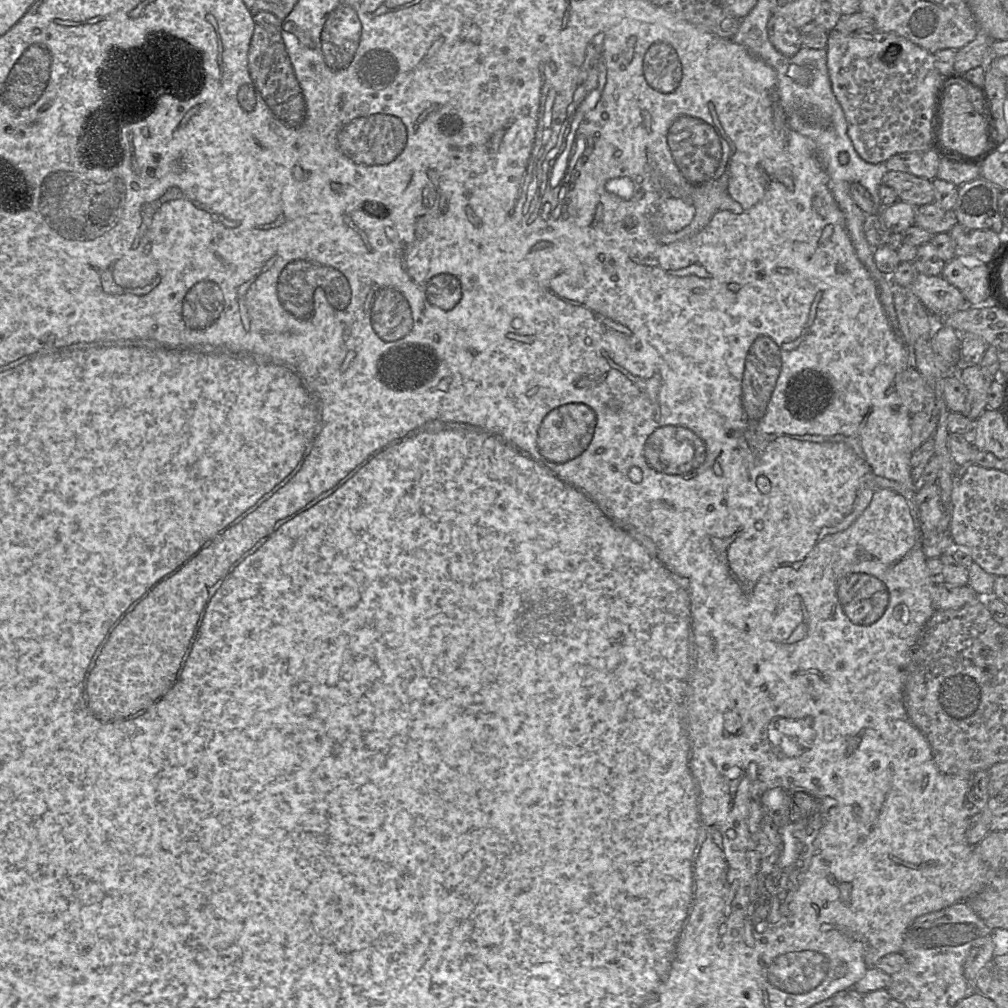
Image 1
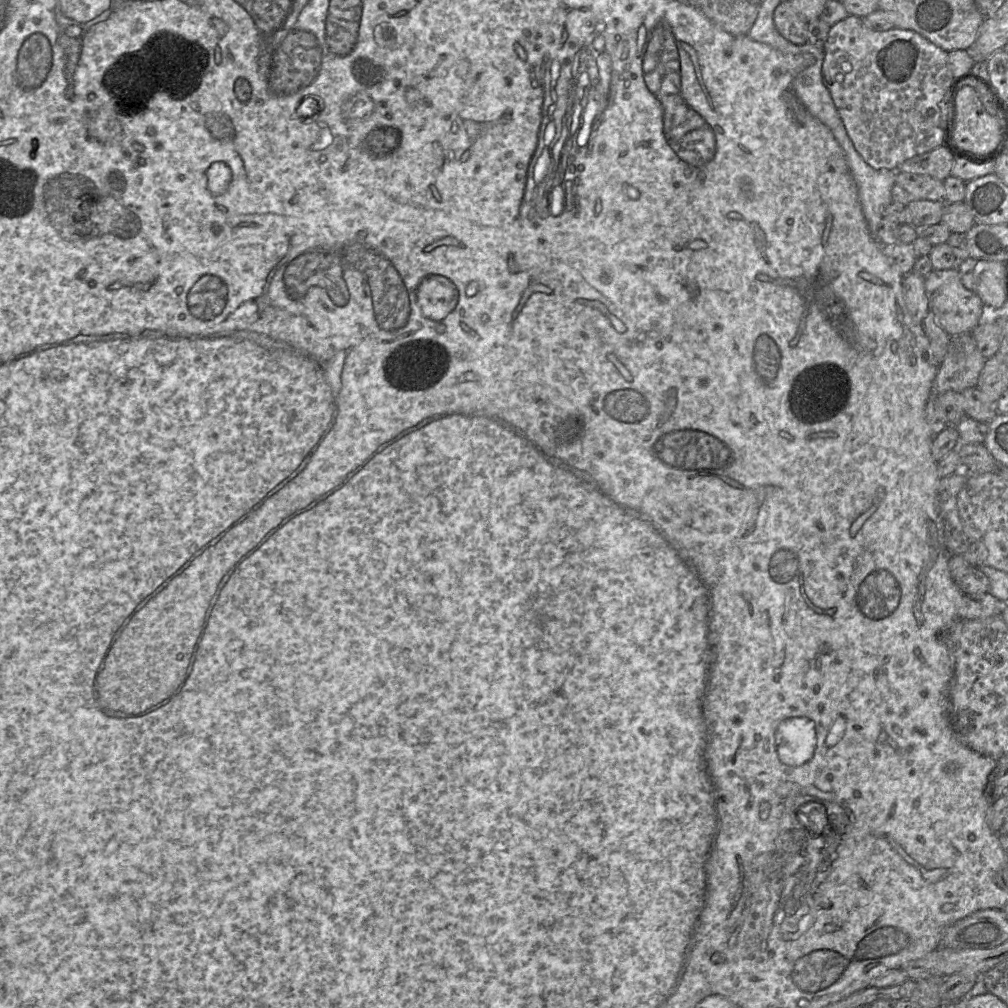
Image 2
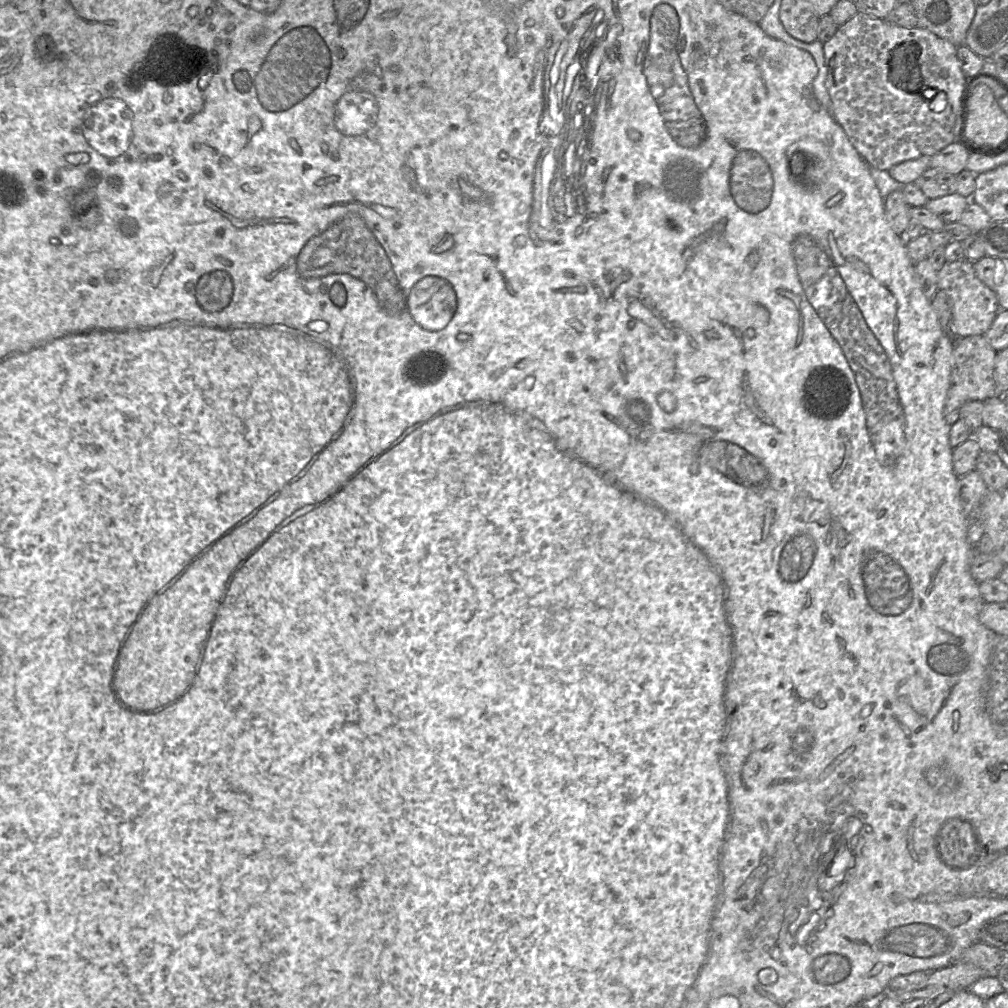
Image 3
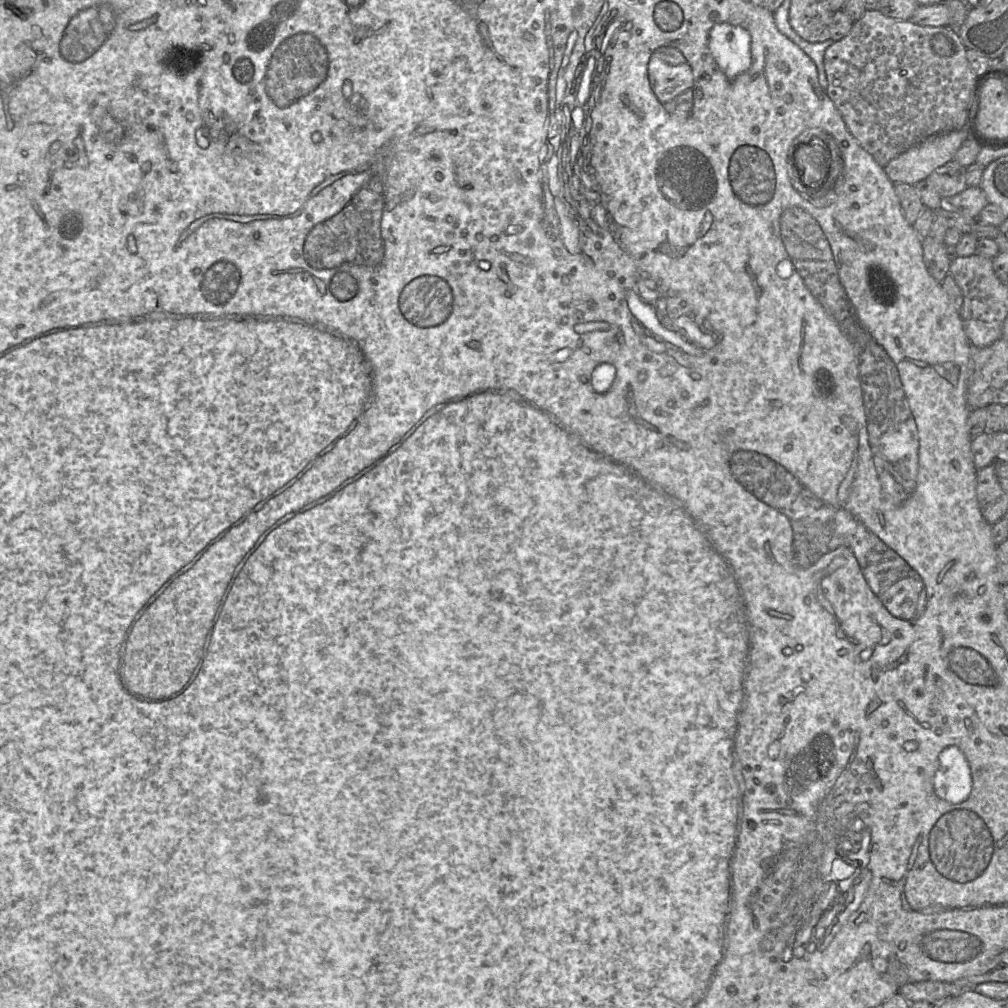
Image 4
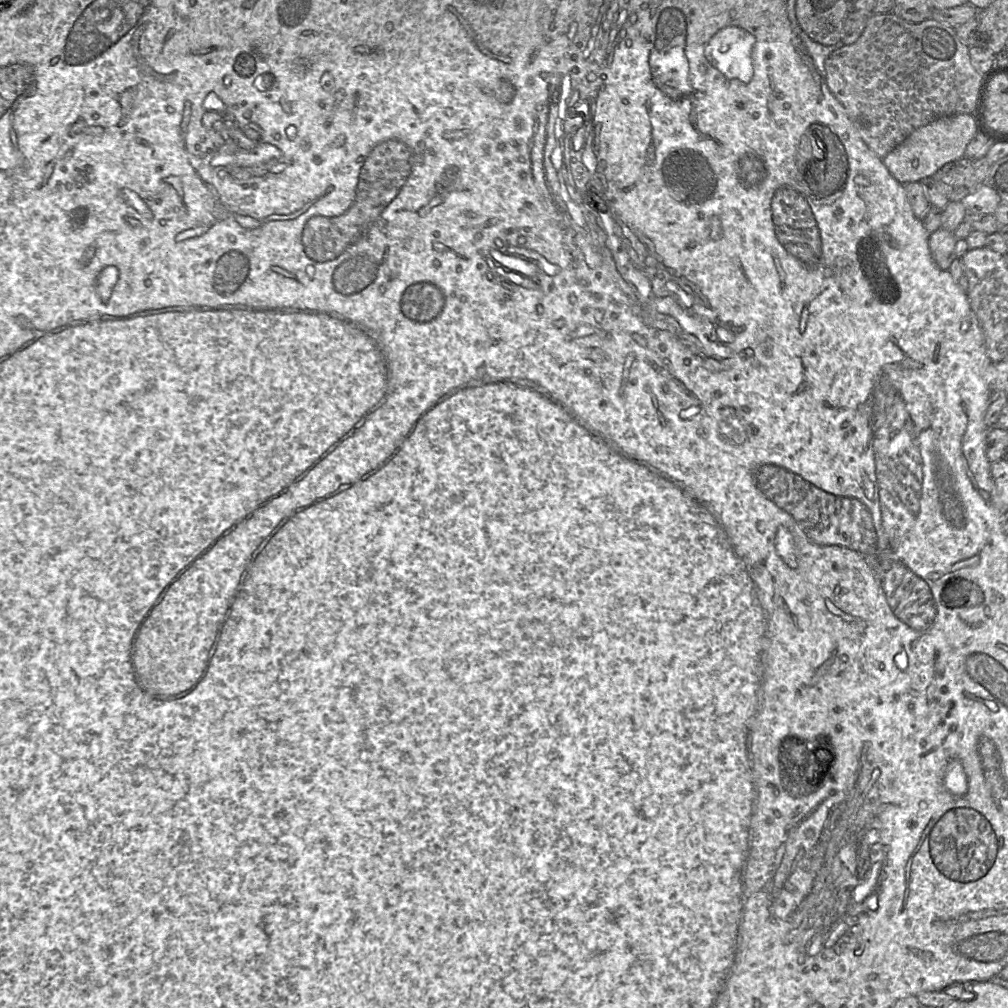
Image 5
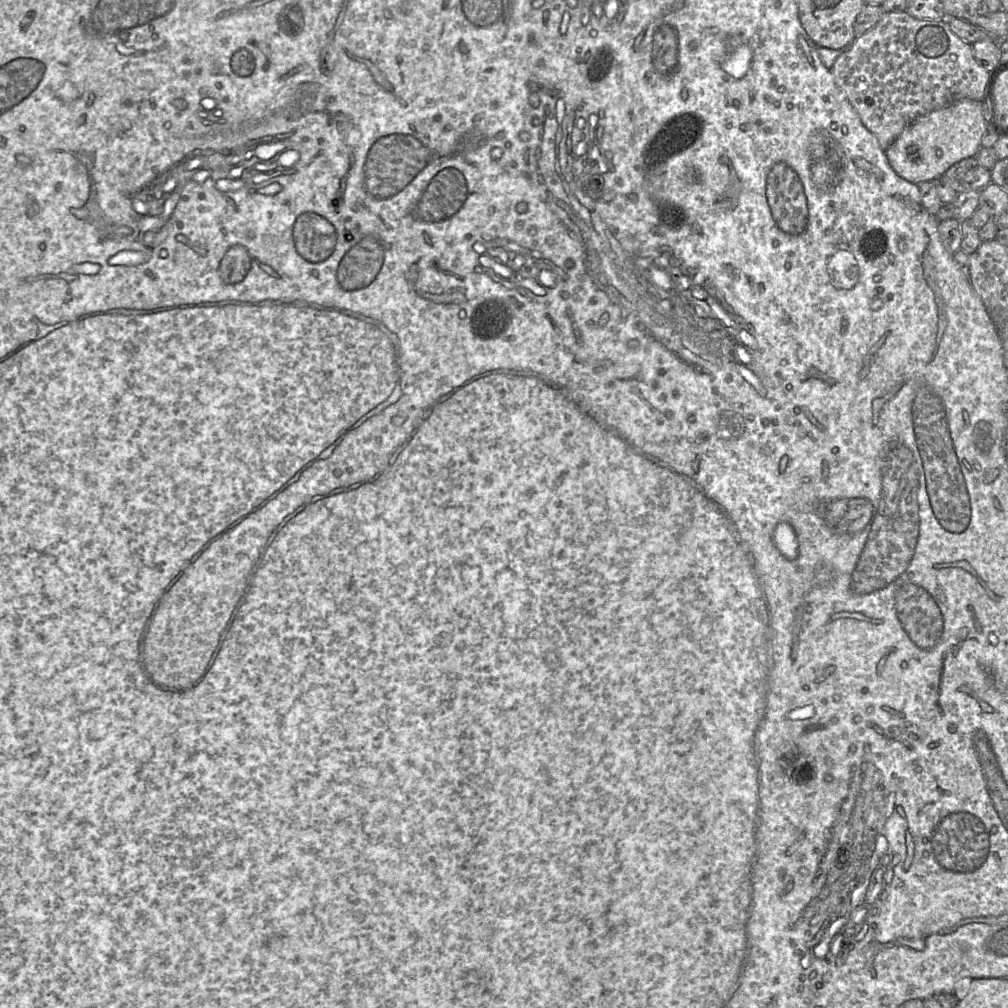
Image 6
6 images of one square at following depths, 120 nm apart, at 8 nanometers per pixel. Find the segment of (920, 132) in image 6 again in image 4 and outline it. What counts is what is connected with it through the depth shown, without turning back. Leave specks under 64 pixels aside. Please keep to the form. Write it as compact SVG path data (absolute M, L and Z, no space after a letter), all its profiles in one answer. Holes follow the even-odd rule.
M962 129L931 135L890 160L884 171L892 183L915 185L952 161L965 140Z

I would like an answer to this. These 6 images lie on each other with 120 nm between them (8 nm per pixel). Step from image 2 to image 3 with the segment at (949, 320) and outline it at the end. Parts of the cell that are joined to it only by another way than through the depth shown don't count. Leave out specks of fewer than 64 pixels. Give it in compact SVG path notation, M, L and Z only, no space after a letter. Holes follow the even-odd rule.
M969 260L945 262L938 271L938 288L944 291L950 300L954 337L983 336L987 332L1000 307L996 294L977 278L973 262Z

